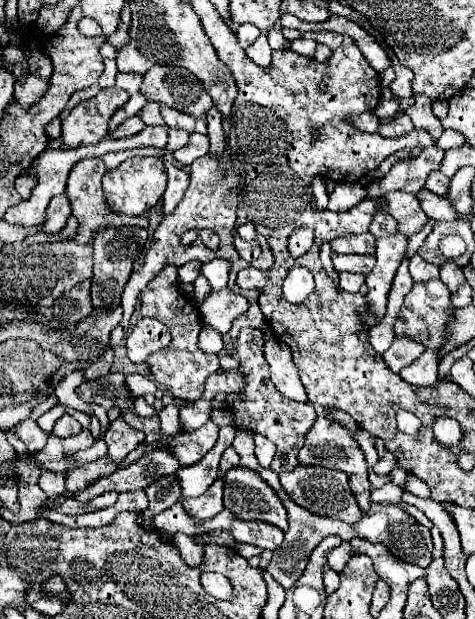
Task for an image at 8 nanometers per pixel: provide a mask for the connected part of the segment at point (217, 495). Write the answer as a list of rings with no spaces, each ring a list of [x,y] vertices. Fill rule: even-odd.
[[[223,474],[211,484],[211,490],[207,490],[207,494],[199,498],[183,500],[183,506],[197,522],[209,520],[215,514],[219,514],[223,510]]]

